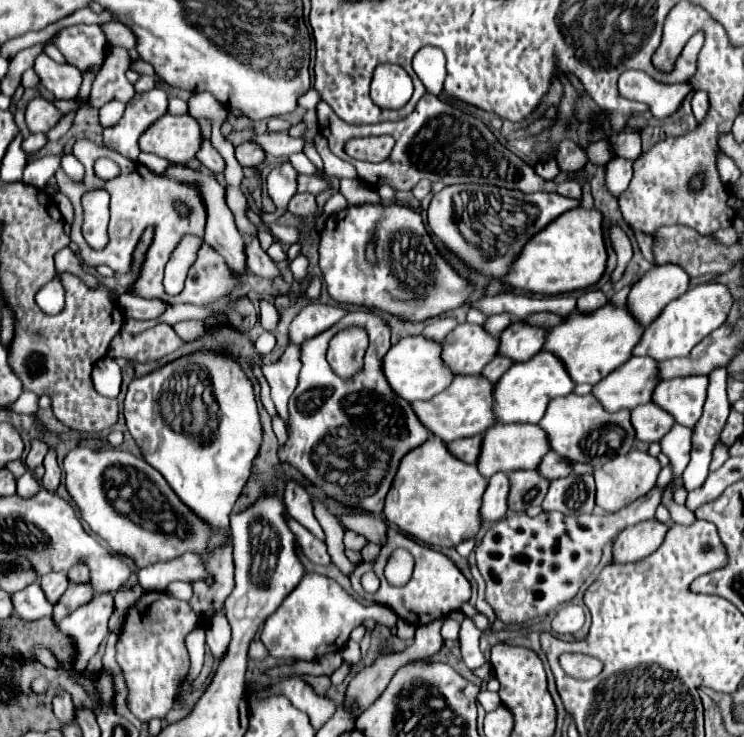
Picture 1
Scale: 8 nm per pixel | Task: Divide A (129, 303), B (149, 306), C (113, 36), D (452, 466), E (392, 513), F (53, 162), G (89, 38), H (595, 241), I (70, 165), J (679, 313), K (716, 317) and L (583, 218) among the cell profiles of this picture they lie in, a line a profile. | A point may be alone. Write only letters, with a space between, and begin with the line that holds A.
A B
C
D E
F
G
H L
I
J K

